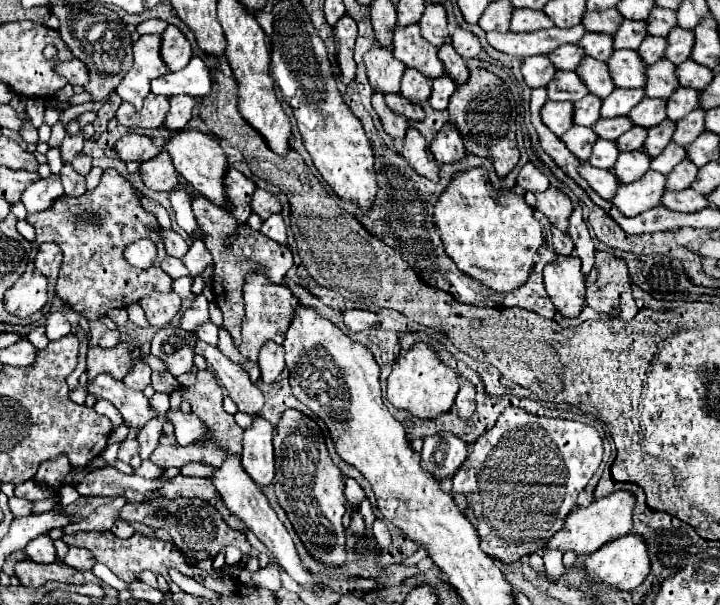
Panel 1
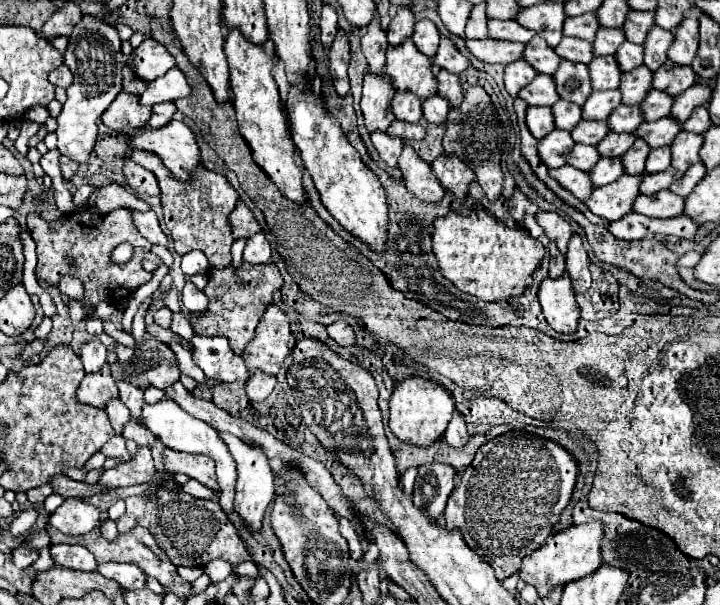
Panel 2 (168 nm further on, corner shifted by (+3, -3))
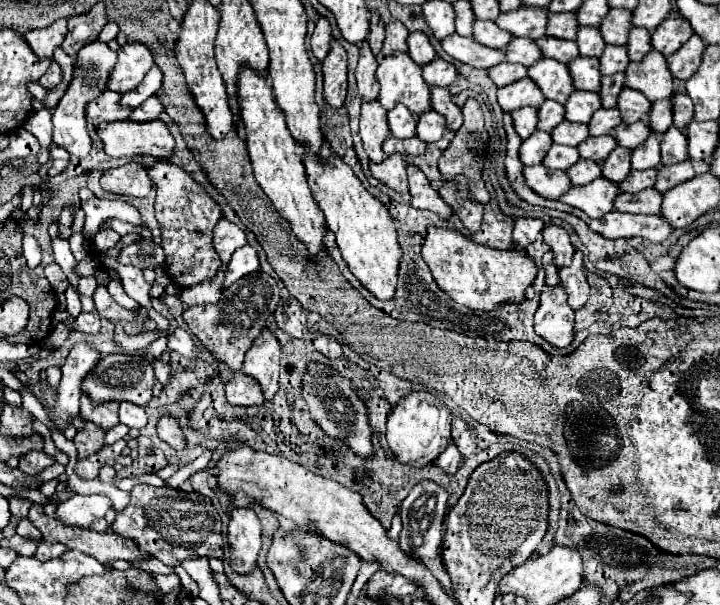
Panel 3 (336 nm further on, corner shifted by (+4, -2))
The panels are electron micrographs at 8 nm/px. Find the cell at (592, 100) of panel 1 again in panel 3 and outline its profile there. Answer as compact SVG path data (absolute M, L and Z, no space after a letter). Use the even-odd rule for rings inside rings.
M545 100L543 106L539 108L539 130L551 132L551 128L555 128L565 120L563 112L565 112L565 106L555 104L553 100Z

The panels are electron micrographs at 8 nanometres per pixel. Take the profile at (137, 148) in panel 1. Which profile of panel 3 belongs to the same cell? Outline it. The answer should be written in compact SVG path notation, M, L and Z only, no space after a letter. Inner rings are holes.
M157 160L153 166L147 168L147 172L149 178L155 182L155 190L157 190L155 216L163 230L161 246L167 256L165 260L167 274L181 288L189 288L197 282L203 282L205 278L213 278L219 266L223 264L213 248L213 226L221 218L219 204L181 166Z

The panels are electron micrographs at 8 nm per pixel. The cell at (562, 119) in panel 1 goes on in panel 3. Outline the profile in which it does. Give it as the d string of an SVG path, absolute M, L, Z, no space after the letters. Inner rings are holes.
M525 106L525 108L513 110L511 116L513 116L513 122L515 122L515 130L519 132L519 136L521 136L523 140L525 140L527 136L531 136L531 132L537 130L539 116L537 116L537 110L535 110L535 108Z

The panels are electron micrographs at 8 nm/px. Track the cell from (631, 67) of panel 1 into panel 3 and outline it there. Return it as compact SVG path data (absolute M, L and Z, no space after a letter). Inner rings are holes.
M575 58L569 64L571 76L575 80L575 88L579 90L589 90L589 92L599 92L601 84L601 72L599 72L599 58Z

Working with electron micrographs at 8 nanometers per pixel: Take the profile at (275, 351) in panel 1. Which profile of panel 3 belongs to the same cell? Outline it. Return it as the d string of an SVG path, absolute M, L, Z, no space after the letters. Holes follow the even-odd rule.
M235 372L227 382L227 400L235 406L261 406L263 392L259 392L259 382L251 380L243 372Z

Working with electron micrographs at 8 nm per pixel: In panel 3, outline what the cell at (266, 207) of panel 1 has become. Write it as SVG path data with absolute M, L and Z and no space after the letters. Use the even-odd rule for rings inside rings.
M221 218L219 224L213 230L213 246L215 246L217 254L221 256L221 260L229 262L231 256L233 256L233 252L237 248L245 246L245 244L247 244L245 232L237 224L229 222L227 218Z

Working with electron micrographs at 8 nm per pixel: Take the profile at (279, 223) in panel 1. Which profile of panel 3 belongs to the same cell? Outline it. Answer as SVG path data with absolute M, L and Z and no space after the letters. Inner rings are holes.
M245 244L243 248L237 248L237 252L233 254L231 262L229 262L229 270L225 276L225 286L231 286L235 280L259 270L259 254L253 246Z

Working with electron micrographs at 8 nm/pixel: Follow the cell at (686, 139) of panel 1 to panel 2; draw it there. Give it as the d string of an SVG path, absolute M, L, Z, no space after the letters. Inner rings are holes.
M664 117L660 121L654 123L642 123L634 135L644 139L650 147L664 147L672 143L672 137L676 137L676 133L682 129L680 123L672 121L672 117Z

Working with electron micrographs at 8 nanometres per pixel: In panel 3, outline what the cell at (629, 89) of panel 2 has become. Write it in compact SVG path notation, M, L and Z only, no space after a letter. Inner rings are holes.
M623 72L613 74L613 76L603 76L603 86L601 86L601 102L603 108L615 108L619 92L623 90Z

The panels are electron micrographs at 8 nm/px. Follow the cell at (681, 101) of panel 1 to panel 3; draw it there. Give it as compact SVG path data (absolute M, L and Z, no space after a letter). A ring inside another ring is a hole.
M625 88L621 92L621 96L619 96L617 108L621 110L623 120L627 124L631 124L631 122L639 122L639 120L645 120L647 118L647 112L651 108L651 102L641 92L635 92L631 88Z

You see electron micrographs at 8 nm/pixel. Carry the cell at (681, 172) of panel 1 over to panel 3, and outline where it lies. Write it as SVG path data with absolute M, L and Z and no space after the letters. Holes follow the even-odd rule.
M651 168L651 170L631 170L631 174L621 182L621 192L629 192L629 194L641 192L645 188L655 186L655 180L657 180L657 168Z

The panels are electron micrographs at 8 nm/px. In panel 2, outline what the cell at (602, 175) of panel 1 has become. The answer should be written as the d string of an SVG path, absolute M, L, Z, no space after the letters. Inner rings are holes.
M566 165L558 169L550 169L548 173L552 179L556 179L564 189L568 189L580 201L584 201L584 197L592 193L592 181L588 181L588 175L580 173L580 169L572 169L570 165Z

